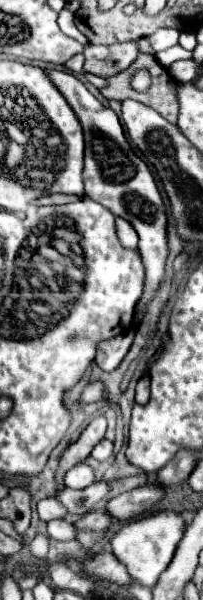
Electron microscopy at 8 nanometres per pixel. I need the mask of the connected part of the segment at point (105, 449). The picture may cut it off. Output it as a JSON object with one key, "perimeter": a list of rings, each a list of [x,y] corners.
{"perimeter":[[[102,439],[94,449],[92,449],[92,457],[96,459],[96,461],[106,461],[110,455],[112,455],[112,451],[114,451],[114,445],[112,445],[112,441],[108,441],[108,439]]]}

